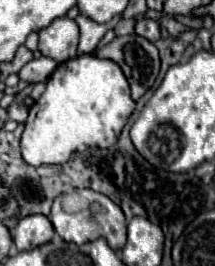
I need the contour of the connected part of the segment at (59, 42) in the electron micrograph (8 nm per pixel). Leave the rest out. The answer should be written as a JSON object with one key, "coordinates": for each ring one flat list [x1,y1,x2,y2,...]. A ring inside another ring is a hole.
{"coordinates":[[58,18,40,32,38,48,42,56,54,58,58,62,66,62,70,58,76,58,78,36,80,36,80,30,76,20]]}

